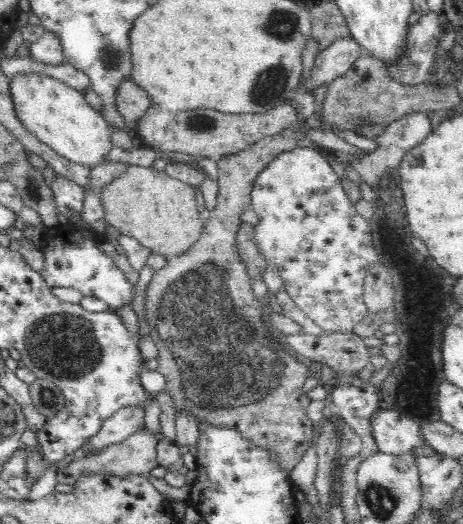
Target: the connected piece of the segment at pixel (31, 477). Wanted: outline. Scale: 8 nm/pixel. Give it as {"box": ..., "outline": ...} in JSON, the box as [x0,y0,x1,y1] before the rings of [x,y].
{"box":[21,426,52,484],"outline":[[[27,426],[23,435],[21,435],[22,449],[26,453],[25,462],[25,480],[29,480],[31,484],[36,484],[47,473],[47,469],[52,466],[43,453],[43,448],[39,443],[38,430],[33,430],[31,426]]]}

